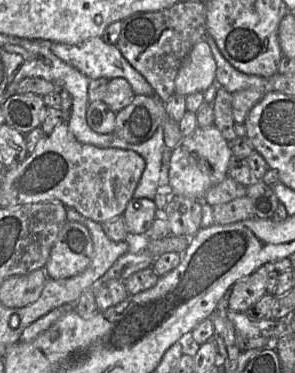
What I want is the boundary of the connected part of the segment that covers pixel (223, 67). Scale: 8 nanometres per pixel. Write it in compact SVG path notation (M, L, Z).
M206 35L205 41L209 45L216 62L215 83L219 87L224 88L230 93L248 88L269 90L269 78L248 75L238 71L225 59L212 37Z

